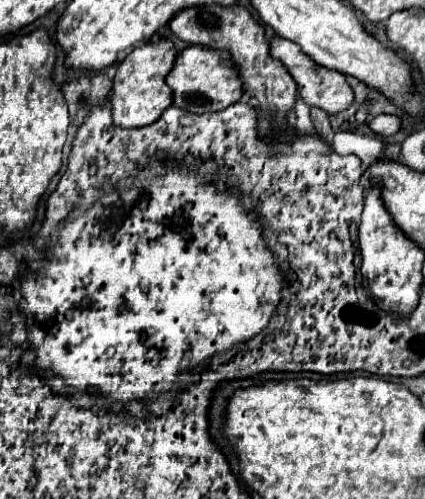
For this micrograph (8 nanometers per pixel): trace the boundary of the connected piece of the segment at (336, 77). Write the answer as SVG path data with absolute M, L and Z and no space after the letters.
M273 36L269 40L269 50L271 56L279 62L285 64L287 72L293 76L293 80L297 82L299 88L299 98L307 104L307 106L315 106L325 110L327 114L337 114L341 110L345 110L351 102L353 102L353 90L347 84L345 76L339 74L337 70L327 70L325 66L319 66L317 62L313 62L313 58L309 58L295 42L291 40L283 40L281 36Z

